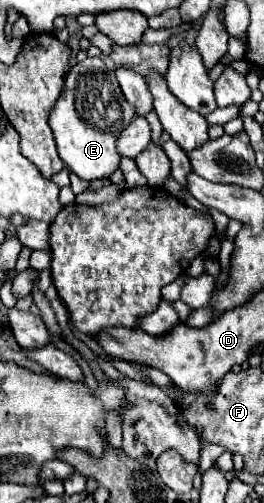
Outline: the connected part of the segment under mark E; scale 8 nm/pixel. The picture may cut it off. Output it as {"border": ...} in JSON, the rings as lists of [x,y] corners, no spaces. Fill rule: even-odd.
{"border":[[[85,58],[65,76],[61,96],[49,114],[49,126],[65,166],[79,178],[91,182],[95,178],[107,178],[119,168],[121,156],[115,148],[115,138],[119,136],[119,130],[133,120],[133,116],[133,106],[123,98],[115,76],[105,68],[103,60]]]}

